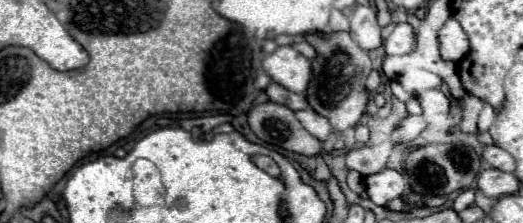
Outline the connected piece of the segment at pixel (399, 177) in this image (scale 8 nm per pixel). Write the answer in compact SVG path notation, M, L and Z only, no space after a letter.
M384 169L380 173L364 177L364 187L372 203L386 205L390 199L406 195L412 187L408 175L396 169Z

